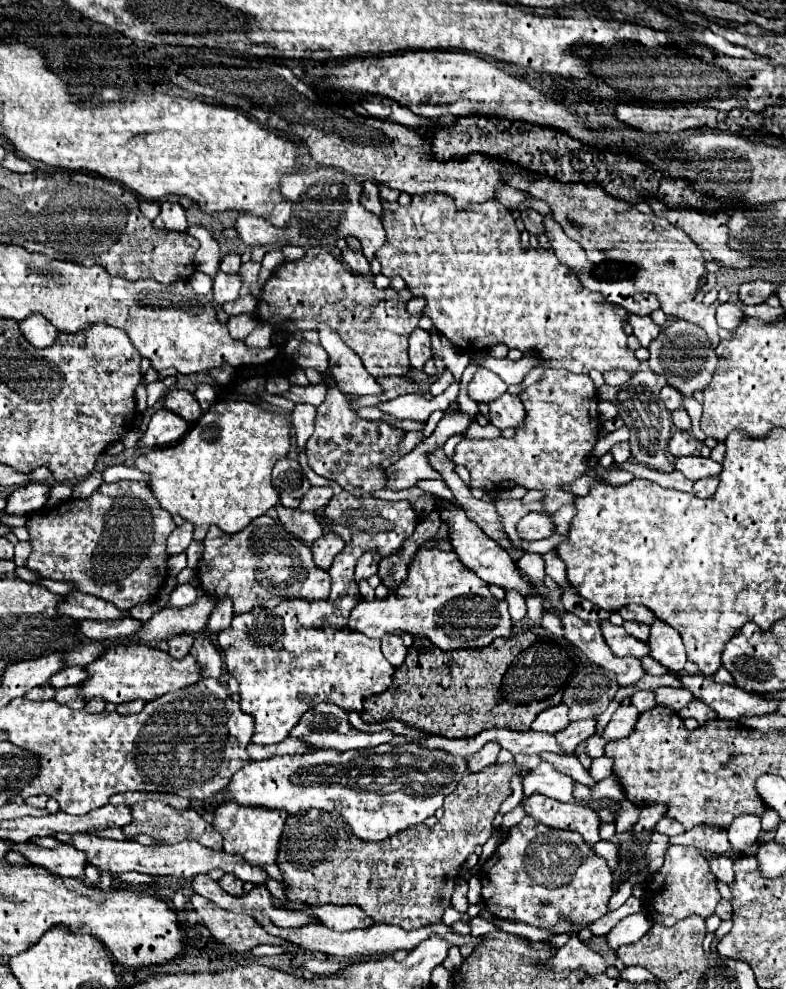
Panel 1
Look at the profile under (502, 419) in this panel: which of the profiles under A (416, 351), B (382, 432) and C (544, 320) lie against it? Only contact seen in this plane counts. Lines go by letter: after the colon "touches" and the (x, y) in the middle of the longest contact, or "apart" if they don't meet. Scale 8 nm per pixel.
A: apart
B: apart
C: apart

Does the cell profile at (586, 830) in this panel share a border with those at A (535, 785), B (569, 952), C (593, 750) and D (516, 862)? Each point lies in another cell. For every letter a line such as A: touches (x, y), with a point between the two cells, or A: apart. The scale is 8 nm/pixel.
A: touches (548, 797)
B: apart
C: apart
D: touches (560, 829)

